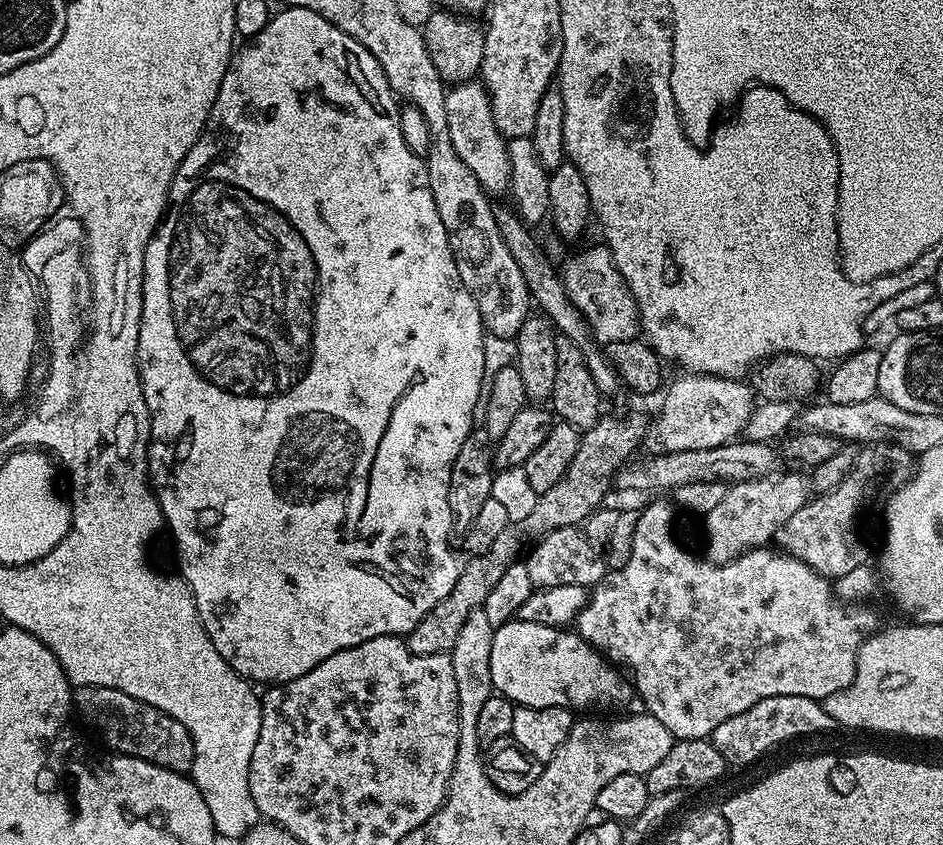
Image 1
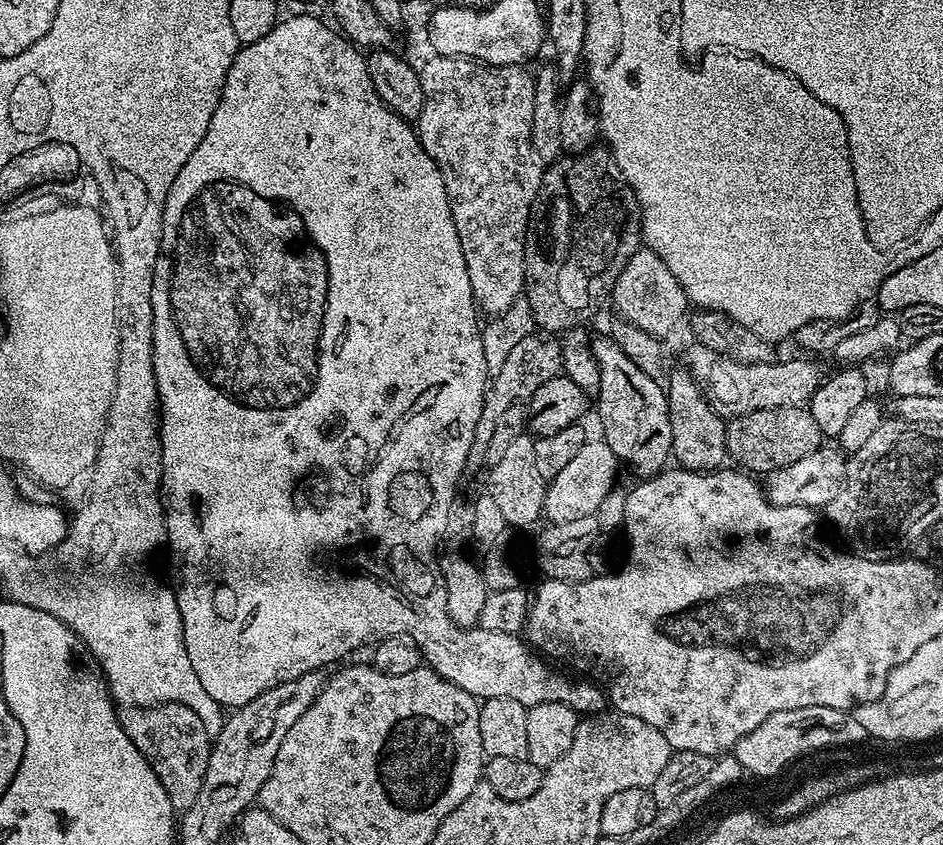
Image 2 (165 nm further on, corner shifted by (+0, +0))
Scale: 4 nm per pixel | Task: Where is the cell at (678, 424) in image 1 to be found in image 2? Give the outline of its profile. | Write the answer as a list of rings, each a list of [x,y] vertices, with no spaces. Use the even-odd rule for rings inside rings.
[[[695,344],[692,349],[688,350],[686,358],[688,358],[687,371],[692,373],[696,384],[708,400],[728,418],[735,418],[744,415],[746,412],[757,412],[758,410],[803,408],[822,383],[820,368],[812,361],[815,360],[812,358],[804,358],[808,360],[783,360],[783,358],[780,358],[771,364],[739,364],[722,354],[714,354],[714,350],[706,350],[706,346],[701,344]]]

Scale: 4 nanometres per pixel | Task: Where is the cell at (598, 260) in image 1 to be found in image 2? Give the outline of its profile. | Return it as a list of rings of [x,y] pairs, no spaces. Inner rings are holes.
[[[642,246],[642,254],[633,254],[619,275],[610,297],[619,317],[658,337],[665,345],[683,353],[696,343],[690,321],[688,296],[664,260],[652,248]],[[672,347],[672,348],[671,348]]]

